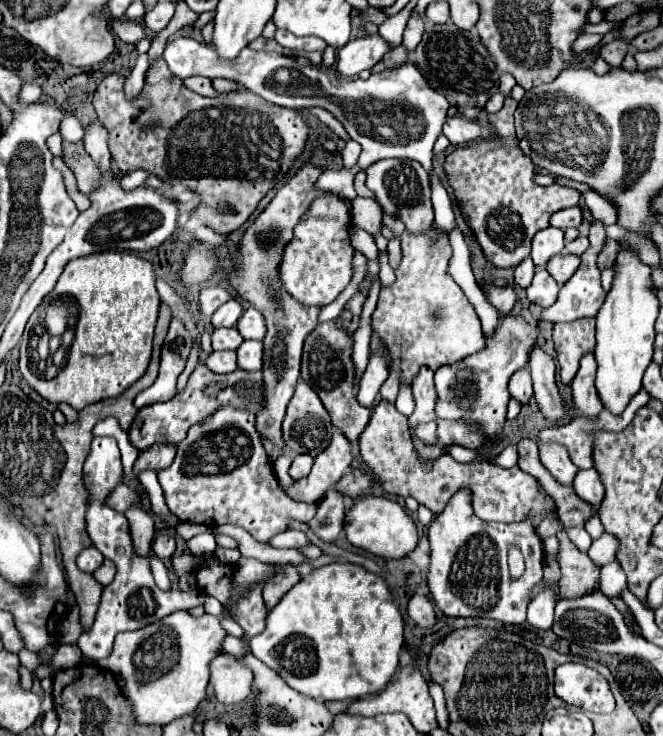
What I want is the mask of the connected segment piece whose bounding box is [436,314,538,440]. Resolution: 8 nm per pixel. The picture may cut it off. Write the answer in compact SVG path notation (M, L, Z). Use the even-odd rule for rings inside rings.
M510 314L502 316L496 334L486 340L484 352L468 356L468 360L460 360L460 364L436 370L436 414L448 420L468 420L476 424L488 440L502 432L502 426L506 422L506 404L510 398L508 378L512 376L512 372L528 364L528 352L536 342L536 334L538 326L530 326L524 318Z

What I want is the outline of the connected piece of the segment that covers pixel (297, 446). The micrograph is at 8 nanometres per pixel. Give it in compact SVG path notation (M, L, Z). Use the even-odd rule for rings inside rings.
M304 382L296 386L296 392L288 404L282 432L286 446L298 454L318 456L330 444L330 416L322 406L318 394Z

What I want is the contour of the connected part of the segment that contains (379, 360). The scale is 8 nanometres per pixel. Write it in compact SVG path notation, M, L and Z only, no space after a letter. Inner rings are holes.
M372 352L370 362L360 378L360 390L358 390L358 402L366 408L370 408L374 404L374 398L380 390L380 386L384 384L384 380L388 378L388 370L386 370L386 360L384 352Z

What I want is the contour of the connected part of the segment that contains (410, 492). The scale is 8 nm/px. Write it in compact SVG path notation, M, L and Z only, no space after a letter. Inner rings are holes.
M380 400L374 410L366 430L358 438L360 456L366 466L382 486L384 492L408 498L412 496L418 504L430 508L434 514L440 514L448 500L460 490L468 488L472 492L474 514L484 522L522 522L532 520L536 528L544 518L558 518L554 500L544 494L540 484L522 472L518 466L504 470L498 466L488 466L488 462L460 464L450 456L440 456L424 460L412 446L412 436L408 432L408 418L396 410L388 400Z

